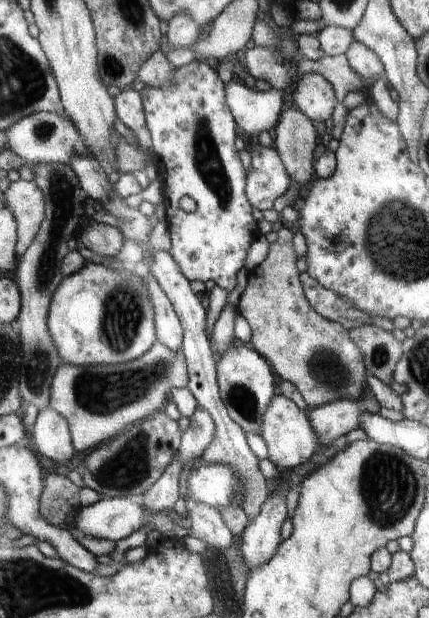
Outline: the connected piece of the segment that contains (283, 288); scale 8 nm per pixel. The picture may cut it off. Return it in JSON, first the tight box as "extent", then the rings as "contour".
{"extent":[237,225,368,409],"contour":[[[287,225],[282,227],[277,234],[278,239],[270,243],[266,259],[249,271],[246,289],[237,306],[239,315],[248,321],[252,330],[250,346],[269,363],[276,375],[280,375],[284,381],[296,386],[310,409],[340,399],[361,402],[366,387],[364,377],[368,376],[362,351],[350,339],[349,330],[345,326],[322,317],[310,305],[305,291],[302,291],[302,283],[298,279],[296,255],[290,243],[292,241],[290,227]]]}

